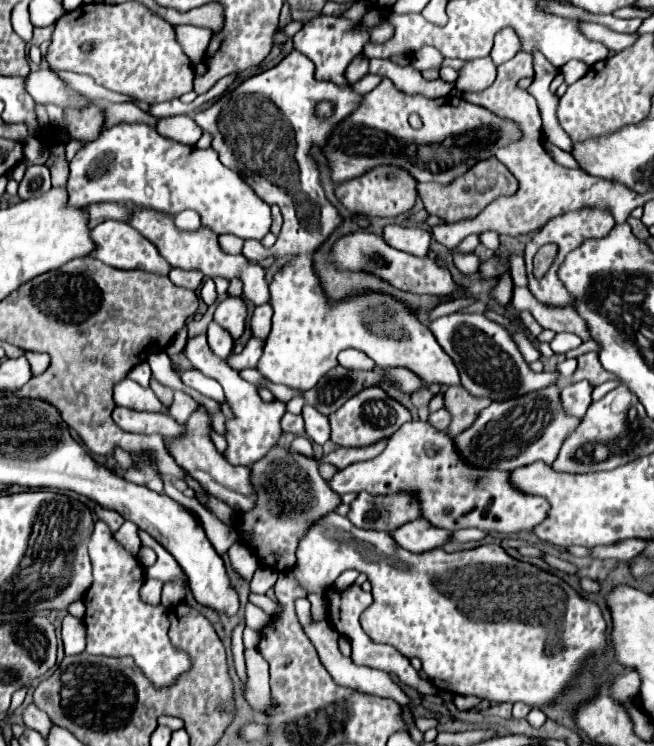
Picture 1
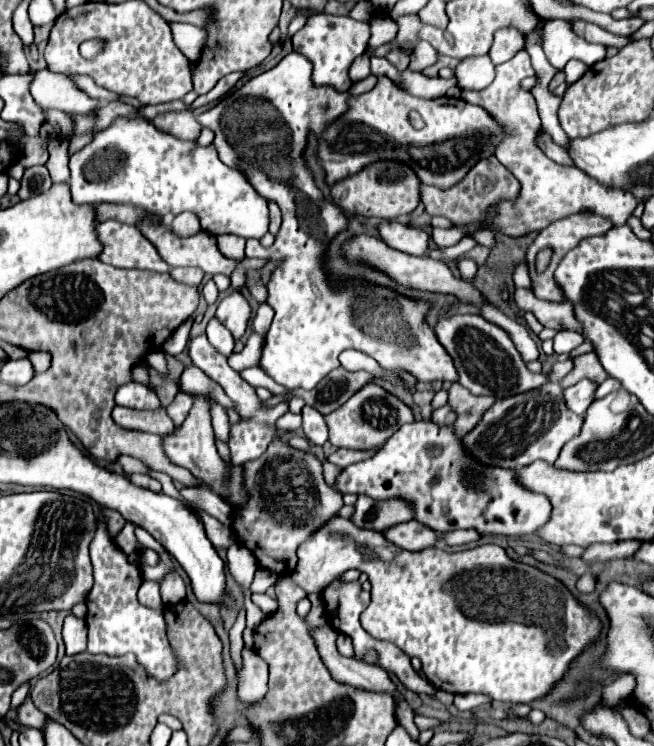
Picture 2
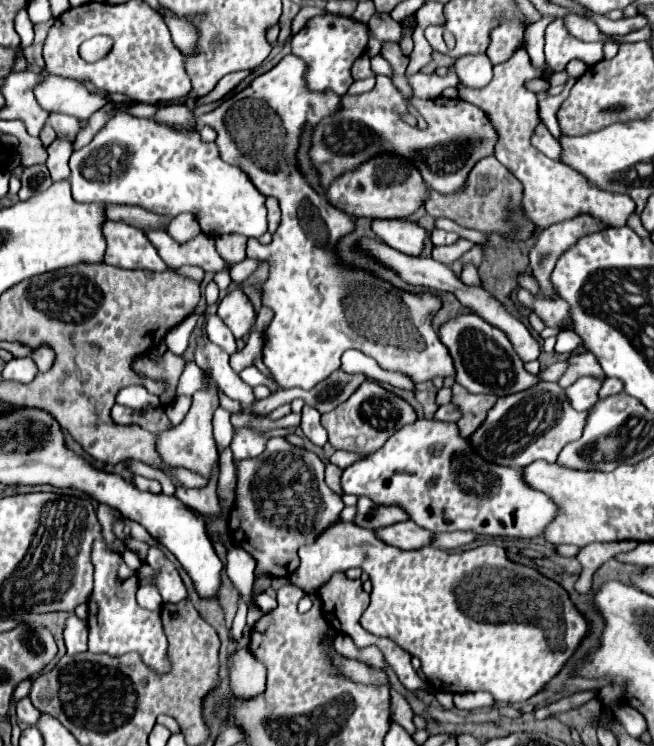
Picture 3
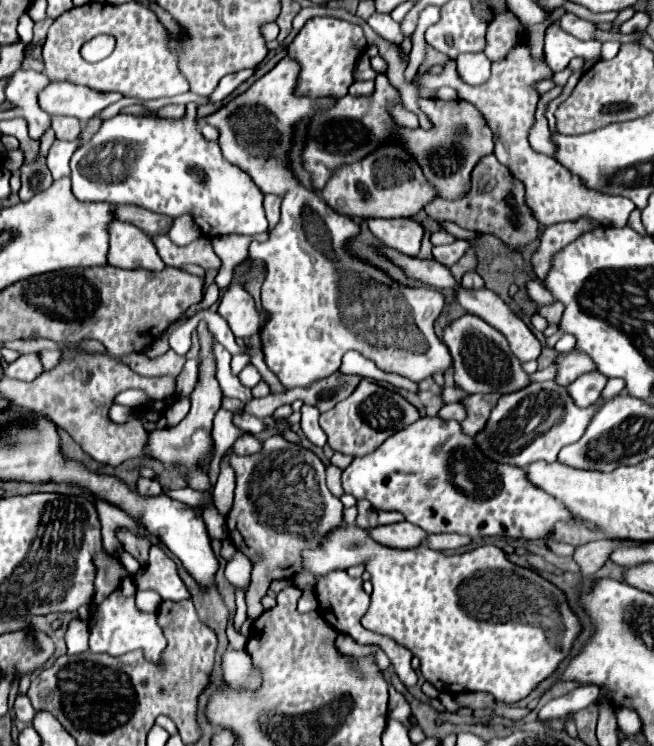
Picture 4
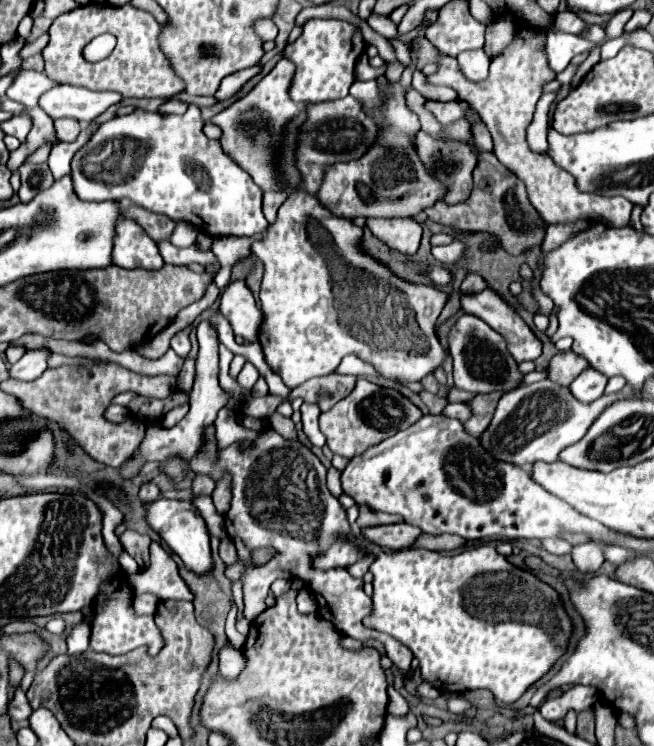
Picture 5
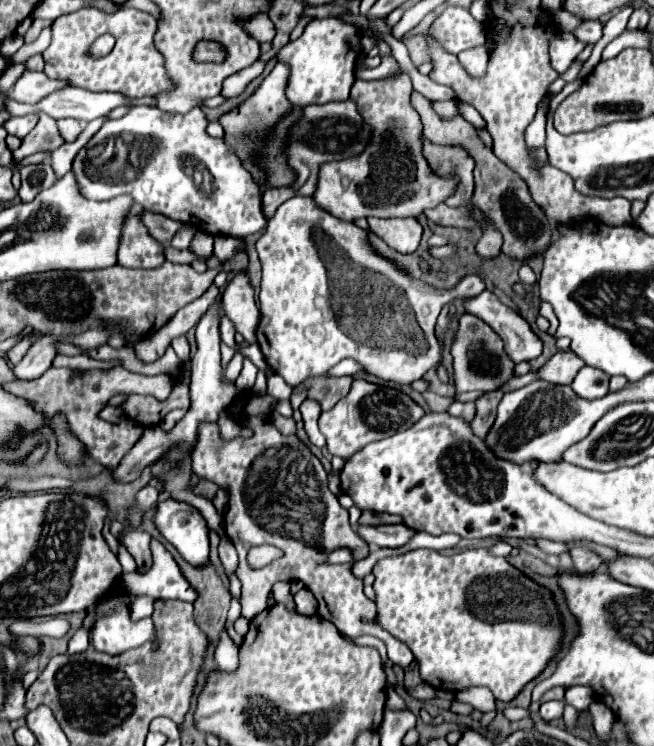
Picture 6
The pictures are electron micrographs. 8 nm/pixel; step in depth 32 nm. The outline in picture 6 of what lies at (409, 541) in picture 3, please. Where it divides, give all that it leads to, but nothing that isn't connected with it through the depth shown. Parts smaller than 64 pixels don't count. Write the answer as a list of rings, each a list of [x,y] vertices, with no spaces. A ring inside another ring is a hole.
[[[358,524],[358,536],[378,548],[398,548],[404,546],[416,530],[406,528],[406,524],[396,524],[396,526],[362,526]]]

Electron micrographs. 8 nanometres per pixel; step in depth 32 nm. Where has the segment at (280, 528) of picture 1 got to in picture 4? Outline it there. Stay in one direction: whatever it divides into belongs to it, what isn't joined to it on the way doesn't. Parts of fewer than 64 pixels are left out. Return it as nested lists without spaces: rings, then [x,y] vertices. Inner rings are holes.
[[[280,434],[270,436],[262,442],[264,444],[262,444],[260,452],[250,454],[250,456],[238,456],[232,448],[226,450],[228,462],[236,474],[234,504],[226,516],[226,528],[228,528],[228,534],[234,542],[234,546],[244,556],[248,556],[248,560],[252,562],[250,584],[246,588],[248,618],[258,618],[262,614],[262,598],[266,596],[272,580],[290,578],[290,576],[296,576],[296,572],[300,574],[304,570],[302,550],[316,548],[318,544],[322,544],[324,536],[328,536],[332,530],[346,526],[344,514],[342,514],[344,506],[326,488],[326,468],[316,454],[306,450],[300,444],[292,444],[292,442],[284,440]]]

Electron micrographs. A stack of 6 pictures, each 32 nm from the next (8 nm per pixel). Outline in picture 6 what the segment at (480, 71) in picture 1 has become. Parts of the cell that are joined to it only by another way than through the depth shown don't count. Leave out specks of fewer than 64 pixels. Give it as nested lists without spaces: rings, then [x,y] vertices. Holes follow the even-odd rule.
[[[484,46],[465,50],[458,55],[458,59],[472,77],[480,78],[486,74],[488,52]]]

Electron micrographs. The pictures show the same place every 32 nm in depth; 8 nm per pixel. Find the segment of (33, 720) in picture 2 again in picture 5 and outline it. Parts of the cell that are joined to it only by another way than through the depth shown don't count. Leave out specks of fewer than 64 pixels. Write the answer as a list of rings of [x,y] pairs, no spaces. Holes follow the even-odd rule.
[[[22,690],[14,692],[14,698],[10,700],[6,714],[10,716],[10,720],[28,720],[28,716],[32,714],[32,708],[28,708],[28,700]]]

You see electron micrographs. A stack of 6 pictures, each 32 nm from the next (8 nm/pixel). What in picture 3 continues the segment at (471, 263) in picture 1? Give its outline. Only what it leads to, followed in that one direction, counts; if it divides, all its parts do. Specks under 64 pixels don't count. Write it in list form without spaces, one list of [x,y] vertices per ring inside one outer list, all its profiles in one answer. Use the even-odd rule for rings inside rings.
[[[468,264],[468,266],[464,266],[464,270],[462,270],[462,274],[464,274],[464,284],[466,286],[480,286],[480,276],[478,276],[478,272],[476,272],[476,268],[472,266],[472,264]]]

